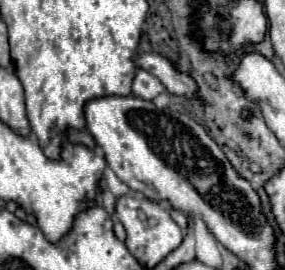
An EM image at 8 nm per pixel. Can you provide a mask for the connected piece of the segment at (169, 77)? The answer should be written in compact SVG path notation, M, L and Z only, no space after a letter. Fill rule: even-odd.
M143 53L135 57L135 65L153 73L165 87L169 93L175 95L185 95L185 97L195 97L197 95L197 85L195 81L185 75L179 73L173 63L169 63L165 57L157 55L157 53Z

